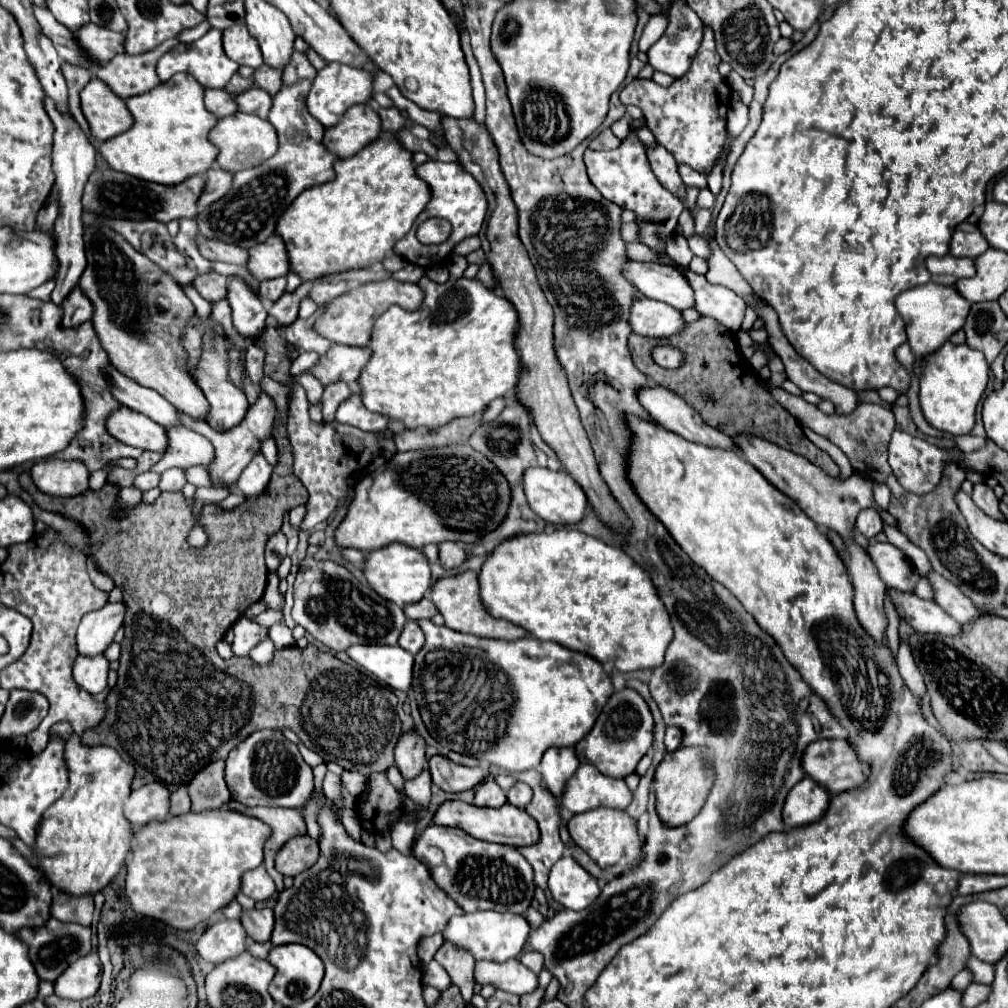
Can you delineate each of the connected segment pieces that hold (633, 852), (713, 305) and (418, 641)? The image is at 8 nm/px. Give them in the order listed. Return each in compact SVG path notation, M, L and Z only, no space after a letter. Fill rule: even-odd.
M599 807L599 809L593 809L593 811L587 811L587 813L579 813L579 815L573 815L567 823L567 829L569 829L569 835L571 839L601 867L601 869L607 869L609 873L615 873L617 875L623 875L627 873L629 869L633 869L641 855L643 855L643 847L641 847L641 841L637 837L637 827L635 827L635 819L631 819L625 811L615 811L615 809L605 809L605 807Z
M689 271L683 275L689 279L691 287L695 289L697 311L701 311L707 317L719 319L729 331L741 329L747 305L737 295L733 295L733 291L729 291L727 287L717 287L713 283L709 285L707 279Z
M407 621L405 629L403 629L401 637L399 637L399 645L405 651L409 651L411 655L417 655L417 651L421 651L423 643L425 643L425 637L423 637L423 631L419 629L419 625L413 623L413 621Z

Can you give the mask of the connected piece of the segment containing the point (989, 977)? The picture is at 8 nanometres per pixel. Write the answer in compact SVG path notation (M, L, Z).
M973 957L973 959L969 959L967 967L973 971L977 983L993 983L993 979L995 979L995 969L993 969L993 965L987 965L987 963L977 961L977 959Z

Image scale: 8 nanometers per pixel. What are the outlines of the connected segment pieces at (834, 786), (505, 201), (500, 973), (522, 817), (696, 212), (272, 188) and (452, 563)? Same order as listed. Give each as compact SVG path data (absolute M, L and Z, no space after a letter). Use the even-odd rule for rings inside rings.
M819 739L819 741L813 741L803 751L801 769L805 771L807 777L817 781L831 795L847 791L847 789L855 789L857 785L863 783L863 779L869 773L869 767L857 759L857 753L853 751L853 747L843 739Z
M443 117L443 135L449 143L449 147L457 153L457 161L463 165L465 171L469 171L479 185L483 187L487 201L489 201L489 219L487 219L487 229L485 237L487 243L483 243L487 261L493 265L495 275L499 279L499 285L505 291L505 297L513 303L513 307L519 313L521 319L521 329L517 335L517 351L521 355L523 371L521 379L517 385L517 397L521 403L529 407L533 413L533 423L537 425L541 437L555 449L559 455L563 469L577 479L577 483L583 487L591 507L599 513L599 517L613 529L629 529L631 523L625 519L623 511L615 503L615 499L609 495L609 489L605 487L595 457L593 449L589 445L589 439L585 435L585 429L581 427L579 411L575 407L575 401L571 397L565 371L557 363L557 353L553 347L553 309L547 303L535 275L535 267L517 235L517 207L511 199L509 185L503 179L503 173L499 169L497 161L497 149L483 125L477 125L473 119L453 119L453 117Z
M509 959L505 963L479 961L475 965L475 981L481 985L491 983L497 989L505 989L517 995L533 993L539 987L539 977L515 959Z
M445 801L443 805L439 805L435 817L433 817L435 825L443 825L443 827L455 827L465 831L467 835L481 839L481 841L493 841L493 843L501 843L501 845L513 845L513 847L521 847L521 845L533 845L539 839L539 827L537 823L527 815L525 809L513 807L511 803L505 803L501 807L477 807L465 801Z
M693 209L691 215L695 217L695 231L697 231L697 235L705 233L707 227L709 227L709 221L711 221L711 209Z
M301 81L291 87L281 87L281 91L273 95L269 123L277 131L279 149L271 159L263 161L259 167L235 173L229 193L195 217L199 233L205 239L235 243L243 249L255 247L257 243L265 243L265 239L275 233L277 219L285 213L285 207L289 207L289 203L293 203L293 199L301 191L327 183L335 177L333 163L337 155L325 151L321 141L323 127L321 123L317 123L317 119L313 119L313 115L309 115L305 107L309 89L311 81Z
M445 541L439 545L439 559L445 569L457 569L457 567L461 567L461 563L465 563L467 553L459 543Z

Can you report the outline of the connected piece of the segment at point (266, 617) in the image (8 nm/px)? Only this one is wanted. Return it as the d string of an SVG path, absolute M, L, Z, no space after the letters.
M265 611L259 617L255 617L253 621L259 623L259 625L265 625L265 627L267 625L275 625L275 623L283 623L285 625L285 617L283 617L281 611Z

